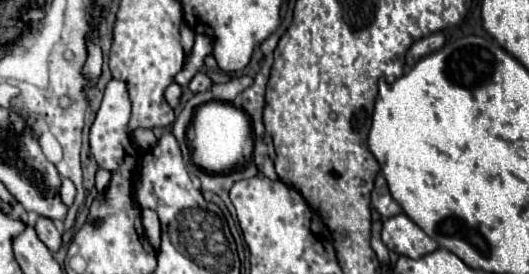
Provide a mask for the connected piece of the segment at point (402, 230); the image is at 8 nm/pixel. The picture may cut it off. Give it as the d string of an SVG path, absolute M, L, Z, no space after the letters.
M404 212L384 220L382 242L388 250L408 258L420 258L438 248L438 244L428 234L424 234Z

